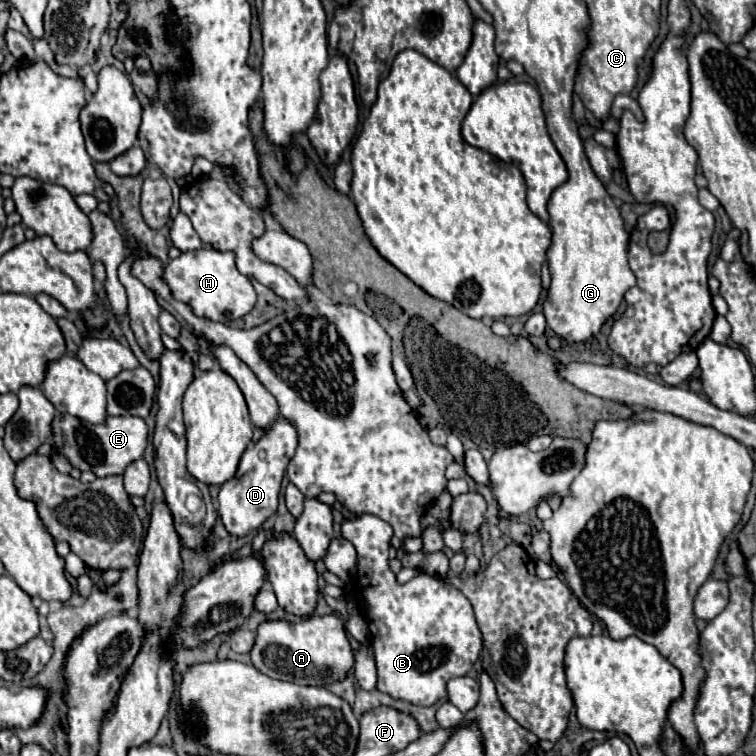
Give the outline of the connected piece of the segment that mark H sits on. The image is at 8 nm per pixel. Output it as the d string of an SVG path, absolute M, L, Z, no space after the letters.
M213 248L183 252L181 256L165 264L163 280L171 288L175 300L189 304L195 316L203 316L213 322L229 324L231 320L237 320L251 312L257 300L251 280L237 270L233 252L215 252Z

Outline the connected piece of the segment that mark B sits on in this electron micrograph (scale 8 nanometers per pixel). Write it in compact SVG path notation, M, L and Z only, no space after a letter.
M363 514L345 520L341 532L355 546L357 572L367 580L367 584L361 584L361 602L377 662L377 690L419 706L445 702L447 680L465 676L483 648L471 602L441 578L423 572L405 584L397 584L387 556L393 528L377 516Z

